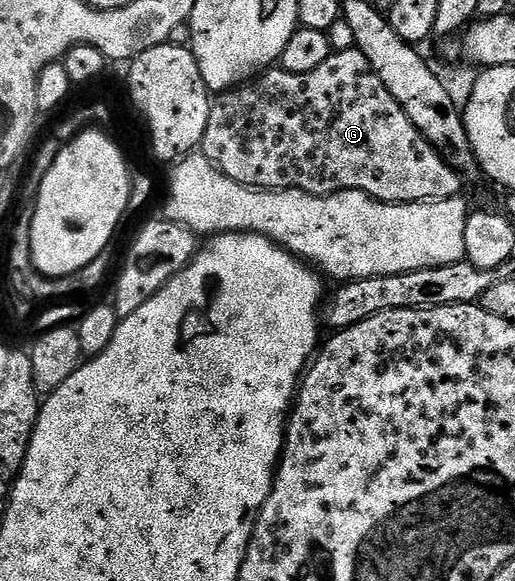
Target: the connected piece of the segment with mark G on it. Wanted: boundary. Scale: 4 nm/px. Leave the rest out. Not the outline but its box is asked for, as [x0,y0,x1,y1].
[199,48,463,203]

